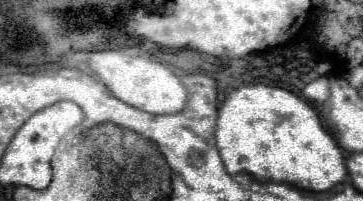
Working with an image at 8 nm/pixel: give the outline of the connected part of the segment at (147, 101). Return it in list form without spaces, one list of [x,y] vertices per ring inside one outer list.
[[[102,50],[102,52],[86,52],[86,64],[102,80],[102,84],[110,88],[110,92],[116,98],[134,108],[140,108],[150,114],[174,114],[180,112],[186,104],[188,92],[182,86],[180,78],[172,70],[168,70],[168,66],[156,60],[124,54],[120,50]]]

